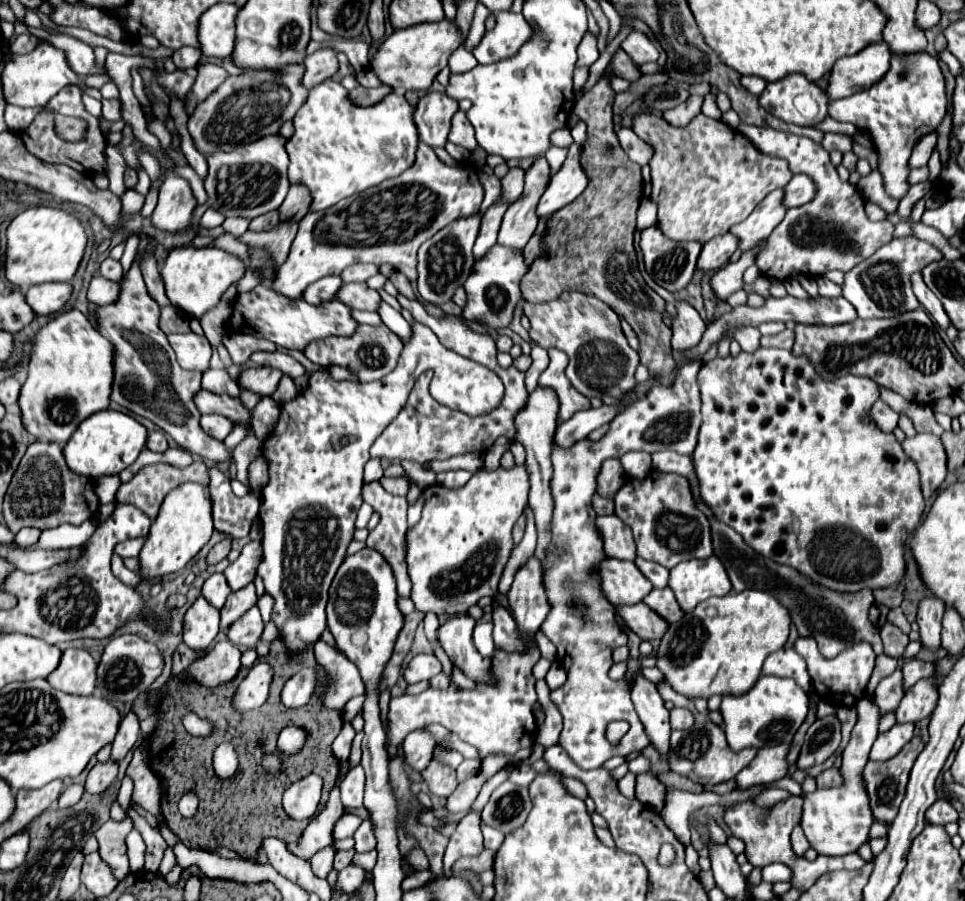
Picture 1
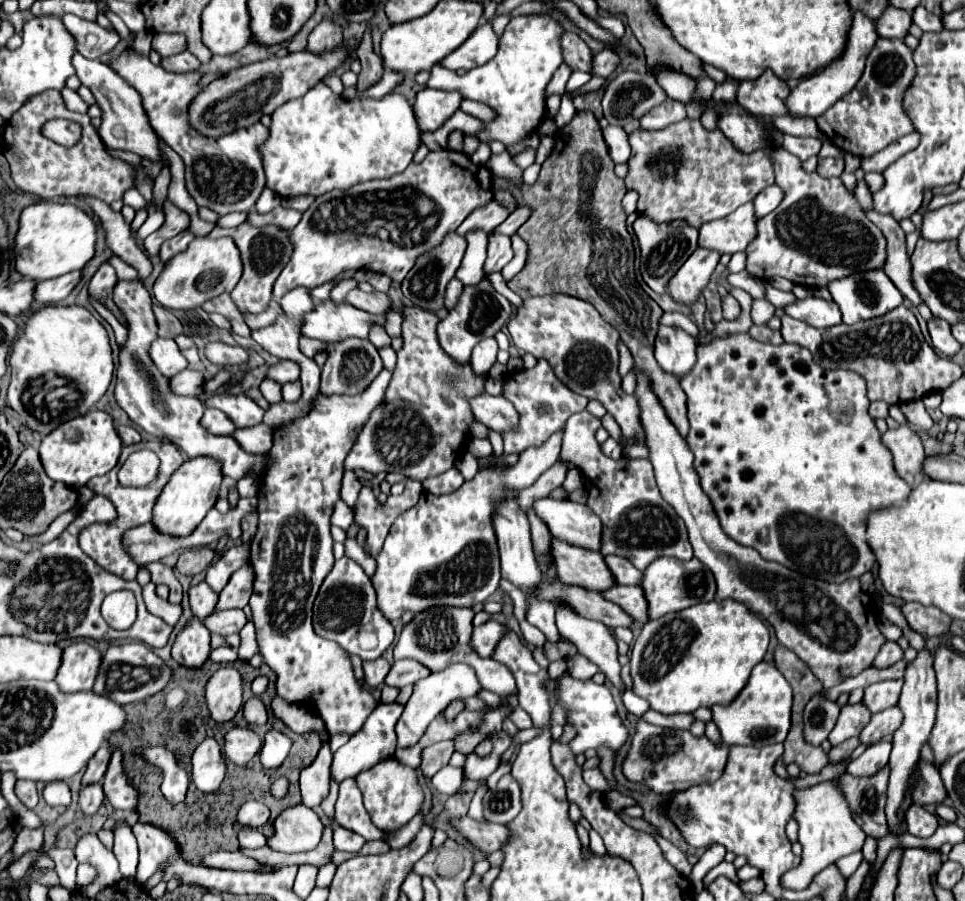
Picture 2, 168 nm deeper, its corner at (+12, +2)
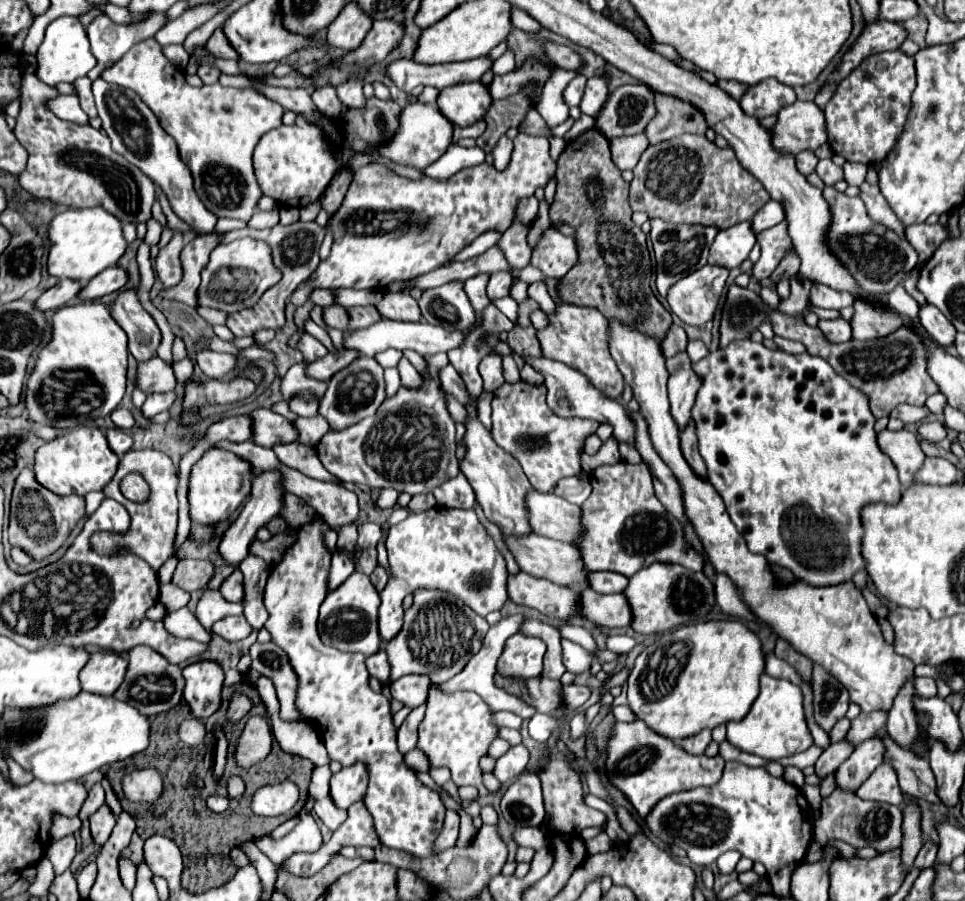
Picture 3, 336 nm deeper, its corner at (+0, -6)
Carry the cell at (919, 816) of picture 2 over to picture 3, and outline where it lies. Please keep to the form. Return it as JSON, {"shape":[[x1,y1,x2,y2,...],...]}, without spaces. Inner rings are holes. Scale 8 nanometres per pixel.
{"shape":[[925,842,923,848,919,850,915,862,913,862,913,868,917,868,917,870,933,868,933,864,935,864,935,856,937,856,937,844,933,844,933,842]]}

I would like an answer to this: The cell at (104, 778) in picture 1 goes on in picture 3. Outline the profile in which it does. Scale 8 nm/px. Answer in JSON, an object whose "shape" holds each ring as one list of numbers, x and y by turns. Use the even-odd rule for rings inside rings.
{"shape":[[105,804,103,808,99,808,99,812,95,812,95,814,89,818,89,822,91,822,93,842,99,844,99,846,103,846,103,844,107,842,111,830,113,830,113,826,115,826,115,816,113,816,113,812,111,812,111,810,107,808,107,804]]}

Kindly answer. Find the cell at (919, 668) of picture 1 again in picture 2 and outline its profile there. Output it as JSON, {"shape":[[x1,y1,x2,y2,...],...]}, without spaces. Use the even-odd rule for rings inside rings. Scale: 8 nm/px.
{"shape":[[883,680,883,682,875,682,869,688,865,688,865,696,863,702,867,704,867,708,875,714,881,712,885,708,891,708,897,704,899,700,899,692,901,692,903,680]]}

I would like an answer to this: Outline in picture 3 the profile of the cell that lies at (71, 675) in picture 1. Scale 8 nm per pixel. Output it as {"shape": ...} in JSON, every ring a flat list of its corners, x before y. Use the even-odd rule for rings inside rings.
{"shape":[[95,652,81,670,81,688,91,694,111,696,123,682,127,658,115,652]]}

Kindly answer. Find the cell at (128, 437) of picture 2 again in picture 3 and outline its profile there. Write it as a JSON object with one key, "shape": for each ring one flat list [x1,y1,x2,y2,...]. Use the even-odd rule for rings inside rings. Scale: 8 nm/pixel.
{"shape":[[111,428,111,430,107,430,105,436,107,436,107,442,109,442,109,448,111,448,119,458,121,458,127,450,131,450,131,446,133,446,131,436,129,436,127,432,119,430,119,428]]}

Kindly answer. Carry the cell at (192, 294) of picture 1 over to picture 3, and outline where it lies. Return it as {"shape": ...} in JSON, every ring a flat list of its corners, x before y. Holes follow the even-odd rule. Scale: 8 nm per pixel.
{"shape":[[241,238,229,244,219,244,209,258,209,264,201,270,199,286,199,306,217,308,223,312,237,312,251,308,259,302,265,290,281,280,281,272,273,266,271,248,265,242,253,238]]}

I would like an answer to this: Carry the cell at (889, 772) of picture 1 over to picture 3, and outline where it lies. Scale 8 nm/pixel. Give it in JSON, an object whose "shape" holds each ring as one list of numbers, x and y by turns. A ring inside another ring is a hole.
{"shape":[[835,790,821,804,821,820,815,824,815,840,823,846,829,838,839,838,853,848,875,848,879,852,895,850,901,846,901,810,883,802,861,800,853,792]]}

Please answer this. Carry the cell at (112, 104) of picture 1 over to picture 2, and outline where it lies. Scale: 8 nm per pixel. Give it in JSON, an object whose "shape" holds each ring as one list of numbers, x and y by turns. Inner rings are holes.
{"shape":[[63,88,61,94,63,94,63,100,65,100,65,104,67,104,69,110,81,112,81,114,85,114,85,112,89,110,89,104,87,104,77,92,73,92,73,90,69,90,69,88]]}

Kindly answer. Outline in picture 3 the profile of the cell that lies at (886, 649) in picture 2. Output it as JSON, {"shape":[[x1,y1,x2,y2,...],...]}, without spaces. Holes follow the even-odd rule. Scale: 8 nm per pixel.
{"shape":[[907,684,903,692,899,692,899,700,895,700,885,724,887,734,903,748,909,748,921,740,915,724,915,712,911,712,911,692,911,684]]}

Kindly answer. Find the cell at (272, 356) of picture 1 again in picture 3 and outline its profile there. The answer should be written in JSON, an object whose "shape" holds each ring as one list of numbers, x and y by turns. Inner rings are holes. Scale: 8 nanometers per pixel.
{"shape":[[201,350,197,352,197,366,203,370,205,376,221,378,235,368,235,356,219,354,213,350]]}

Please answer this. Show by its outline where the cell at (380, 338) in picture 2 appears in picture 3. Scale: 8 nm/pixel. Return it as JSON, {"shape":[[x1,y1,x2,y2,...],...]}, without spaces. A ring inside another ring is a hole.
{"shape":[[385,350,385,352,381,352,381,354,375,354,375,360,377,360,383,368,397,366,401,358,403,358,403,352,399,352,399,350]]}

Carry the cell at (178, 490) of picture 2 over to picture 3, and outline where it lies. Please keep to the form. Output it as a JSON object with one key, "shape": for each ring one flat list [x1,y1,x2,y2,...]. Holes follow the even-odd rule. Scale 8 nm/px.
{"shape":[[209,448,191,470,191,480,189,480,191,520,199,524,215,524,227,520,239,508,239,504,249,496,251,480,253,480,253,470,247,460,223,448]]}

